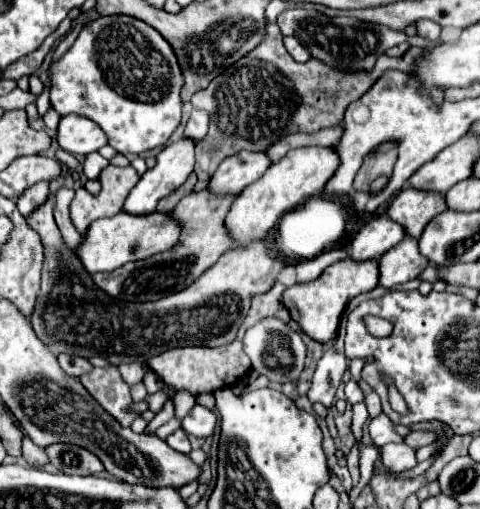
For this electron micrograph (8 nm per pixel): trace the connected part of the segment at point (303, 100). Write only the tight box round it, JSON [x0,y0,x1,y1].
[192,22,398,180]

